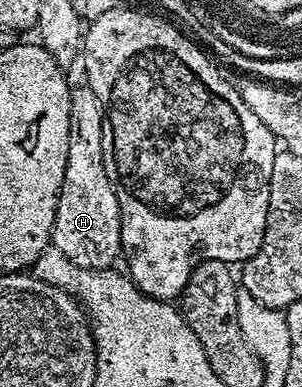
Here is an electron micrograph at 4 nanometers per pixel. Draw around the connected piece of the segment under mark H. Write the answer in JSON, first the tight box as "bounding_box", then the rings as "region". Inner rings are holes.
{"bounding_box":[51,86,121,268],"region":[[[86,86],[72,87],[69,102],[69,158],[57,198],[51,244],[82,268],[110,268],[121,256],[121,210],[113,182],[105,174],[103,107]]]}

